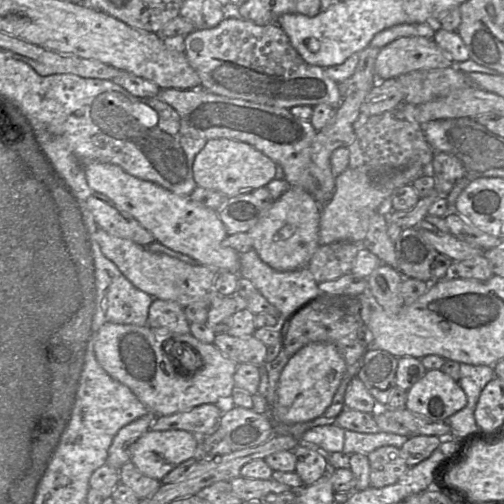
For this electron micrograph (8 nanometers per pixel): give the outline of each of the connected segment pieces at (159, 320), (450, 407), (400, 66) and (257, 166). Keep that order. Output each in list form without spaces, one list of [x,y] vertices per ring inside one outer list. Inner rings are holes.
[[[154,299],[149,307],[147,325],[152,329],[167,329],[176,334],[190,333],[184,308],[173,301]]]
[[[429,370],[408,391],[406,408],[432,421],[445,421],[467,404],[458,381],[442,370]]]
[[[421,36],[398,38],[379,50],[374,72],[378,81],[417,70],[443,69],[454,63],[434,39]]]
[[[227,138],[207,141],[196,155],[193,177],[198,186],[224,193],[228,197],[252,192],[275,178],[276,163],[252,145]]]

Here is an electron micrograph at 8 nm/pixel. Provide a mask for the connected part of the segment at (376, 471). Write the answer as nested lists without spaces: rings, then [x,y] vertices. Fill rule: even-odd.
[[[380,447],[367,455],[370,466],[370,486],[382,488],[396,483],[409,469],[399,448]]]

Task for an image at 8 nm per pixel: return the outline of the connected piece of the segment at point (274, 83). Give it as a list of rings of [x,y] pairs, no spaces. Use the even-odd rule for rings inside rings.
[[[225,18],[214,28],[194,30],[185,35],[184,53],[200,77],[201,88],[214,94],[286,109],[319,104],[337,108],[343,100],[338,84],[327,77],[324,68],[305,62],[277,24],[263,26],[242,18]]]

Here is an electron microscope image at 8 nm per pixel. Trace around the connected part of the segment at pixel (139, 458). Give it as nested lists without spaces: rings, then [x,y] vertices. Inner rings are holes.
[[[148,430],[133,444],[131,461],[143,474],[161,481],[179,464],[195,456],[198,439],[183,430]]]

